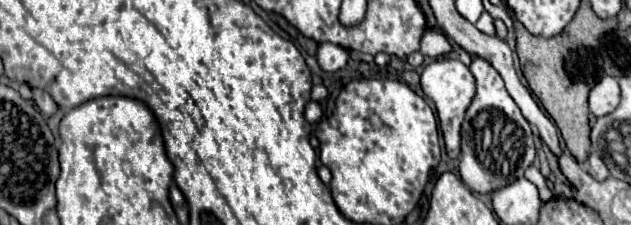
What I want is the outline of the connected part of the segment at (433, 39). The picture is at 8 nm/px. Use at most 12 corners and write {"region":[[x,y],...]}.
{"region":[[432,28],[422,36],[420,52],[432,58],[448,54],[446,35]]}

